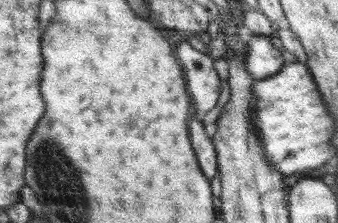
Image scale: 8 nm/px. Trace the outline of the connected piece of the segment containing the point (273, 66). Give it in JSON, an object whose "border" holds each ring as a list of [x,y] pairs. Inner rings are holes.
{"border":[[[253,35],[246,42],[247,52],[244,67],[256,80],[273,76],[283,68],[281,51],[275,47],[267,35]]]}

